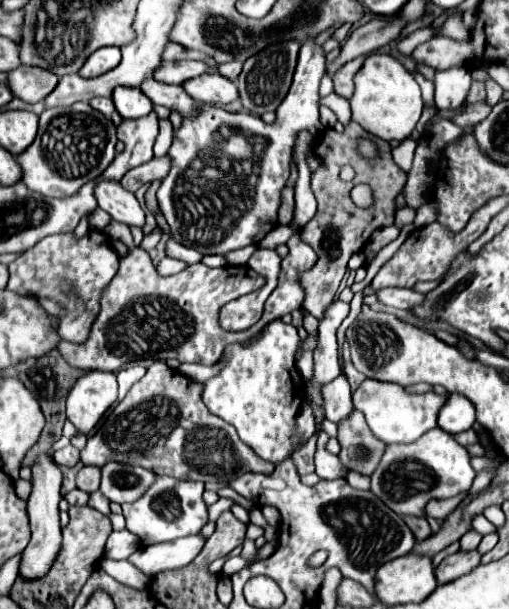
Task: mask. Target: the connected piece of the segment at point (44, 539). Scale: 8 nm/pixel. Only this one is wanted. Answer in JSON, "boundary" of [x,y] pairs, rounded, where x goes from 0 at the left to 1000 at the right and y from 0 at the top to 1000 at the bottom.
{"boundary":[[[81,744],[73,757],[61,767],[65,777],[65,803],[53,823],[53,842],[57,842],[57,859],[61,859],[61,888],[45,901],[45,918],[37,928],[37,941],[49,944],[49,951],[77,951],[96,938],[104,928],[104,918],[112,915],[112,905],[120,898],[120,862],[116,862],[116,823],[120,823],[120,793],[124,793],[124,777],[108,754],[96,744]]]}

